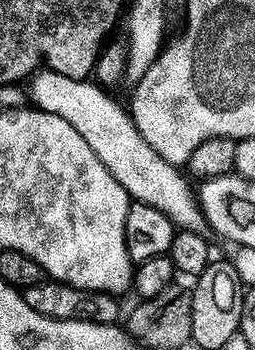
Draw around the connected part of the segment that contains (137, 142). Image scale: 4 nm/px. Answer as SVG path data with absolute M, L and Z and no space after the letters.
M42 68L32 75L28 79L28 85L33 89L33 98L37 101L34 102L36 109L46 110L67 120L67 124L71 124L71 128L75 128L75 132L79 132L79 136L87 140L91 152L99 156L107 172L111 172L111 176L115 176L115 180L123 184L132 201L159 208L173 221L174 227L182 230L206 229L205 215L201 212L194 187L189 187L190 179L149 147L147 140L143 140L138 132L132 113L126 107L124 110L109 95L112 93L96 81L63 76L48 68Z

